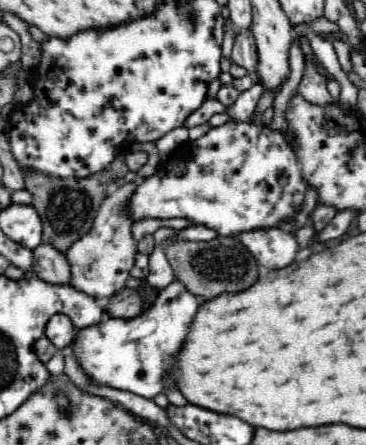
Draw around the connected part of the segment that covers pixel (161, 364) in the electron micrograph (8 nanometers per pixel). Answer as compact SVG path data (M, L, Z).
M174 279L159 290L155 303L137 317L106 318L100 324L79 329L76 340L69 345L74 359L88 379L98 385L133 392L147 399L153 399L158 394L166 395L164 374L168 376L172 388L178 388L178 382L174 380L174 360L182 350L182 340L186 340L186 332L200 308L196 296L183 282Z

